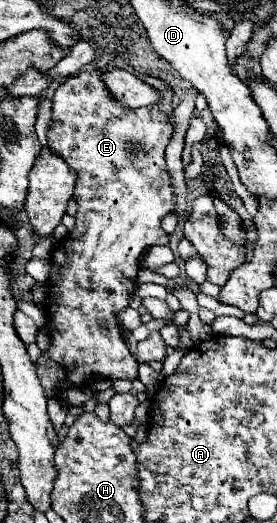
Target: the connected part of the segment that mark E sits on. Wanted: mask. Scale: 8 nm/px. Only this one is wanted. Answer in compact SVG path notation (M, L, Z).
M84 70L66 78L52 98L52 122L48 128L48 146L64 158L64 162L76 170L78 180L74 188L74 200L78 204L76 228L62 240L62 246L52 254L52 270L48 278L48 326L50 348L42 352L36 372L42 380L48 398L70 386L82 386L90 376L136 376L138 362L128 352L122 330L118 328L116 314L130 304L136 290L138 258L154 244L168 246L170 238L162 230L160 222L166 214L174 212L174 192L170 174L164 162L164 150L174 132L172 116L158 106L146 106L128 110L118 104L102 84L100 70Z

